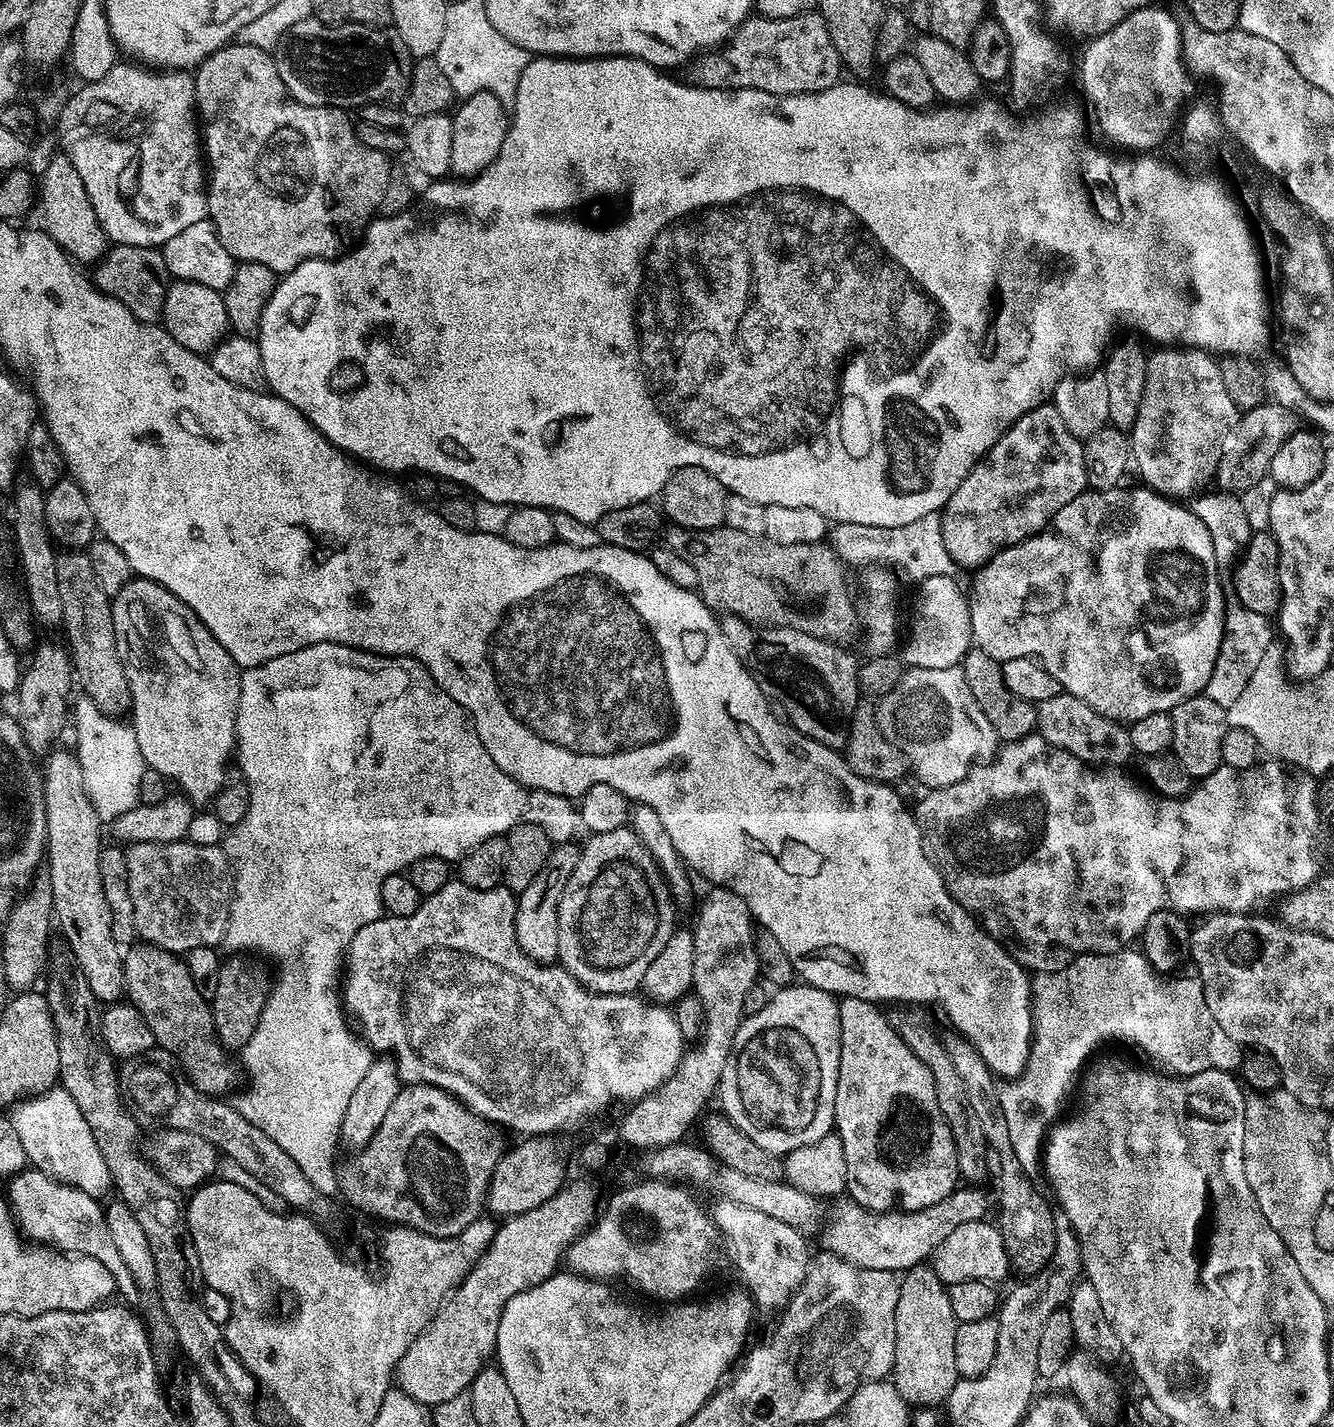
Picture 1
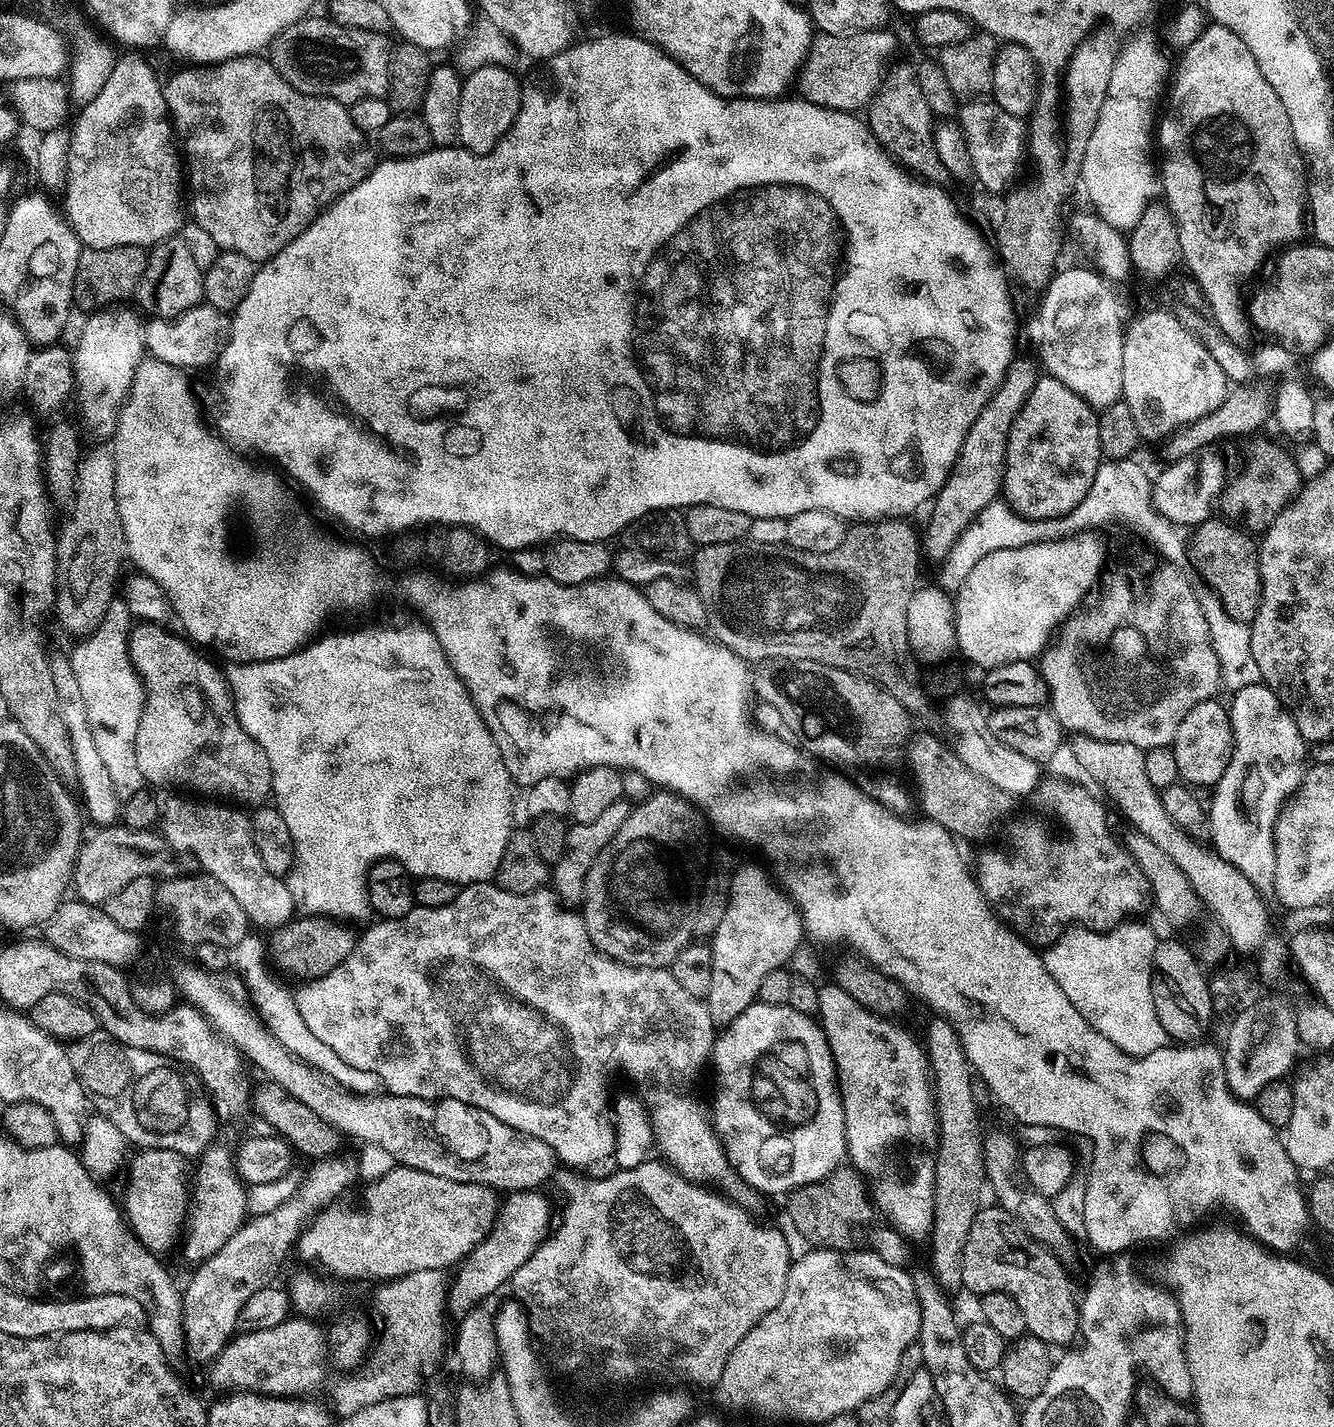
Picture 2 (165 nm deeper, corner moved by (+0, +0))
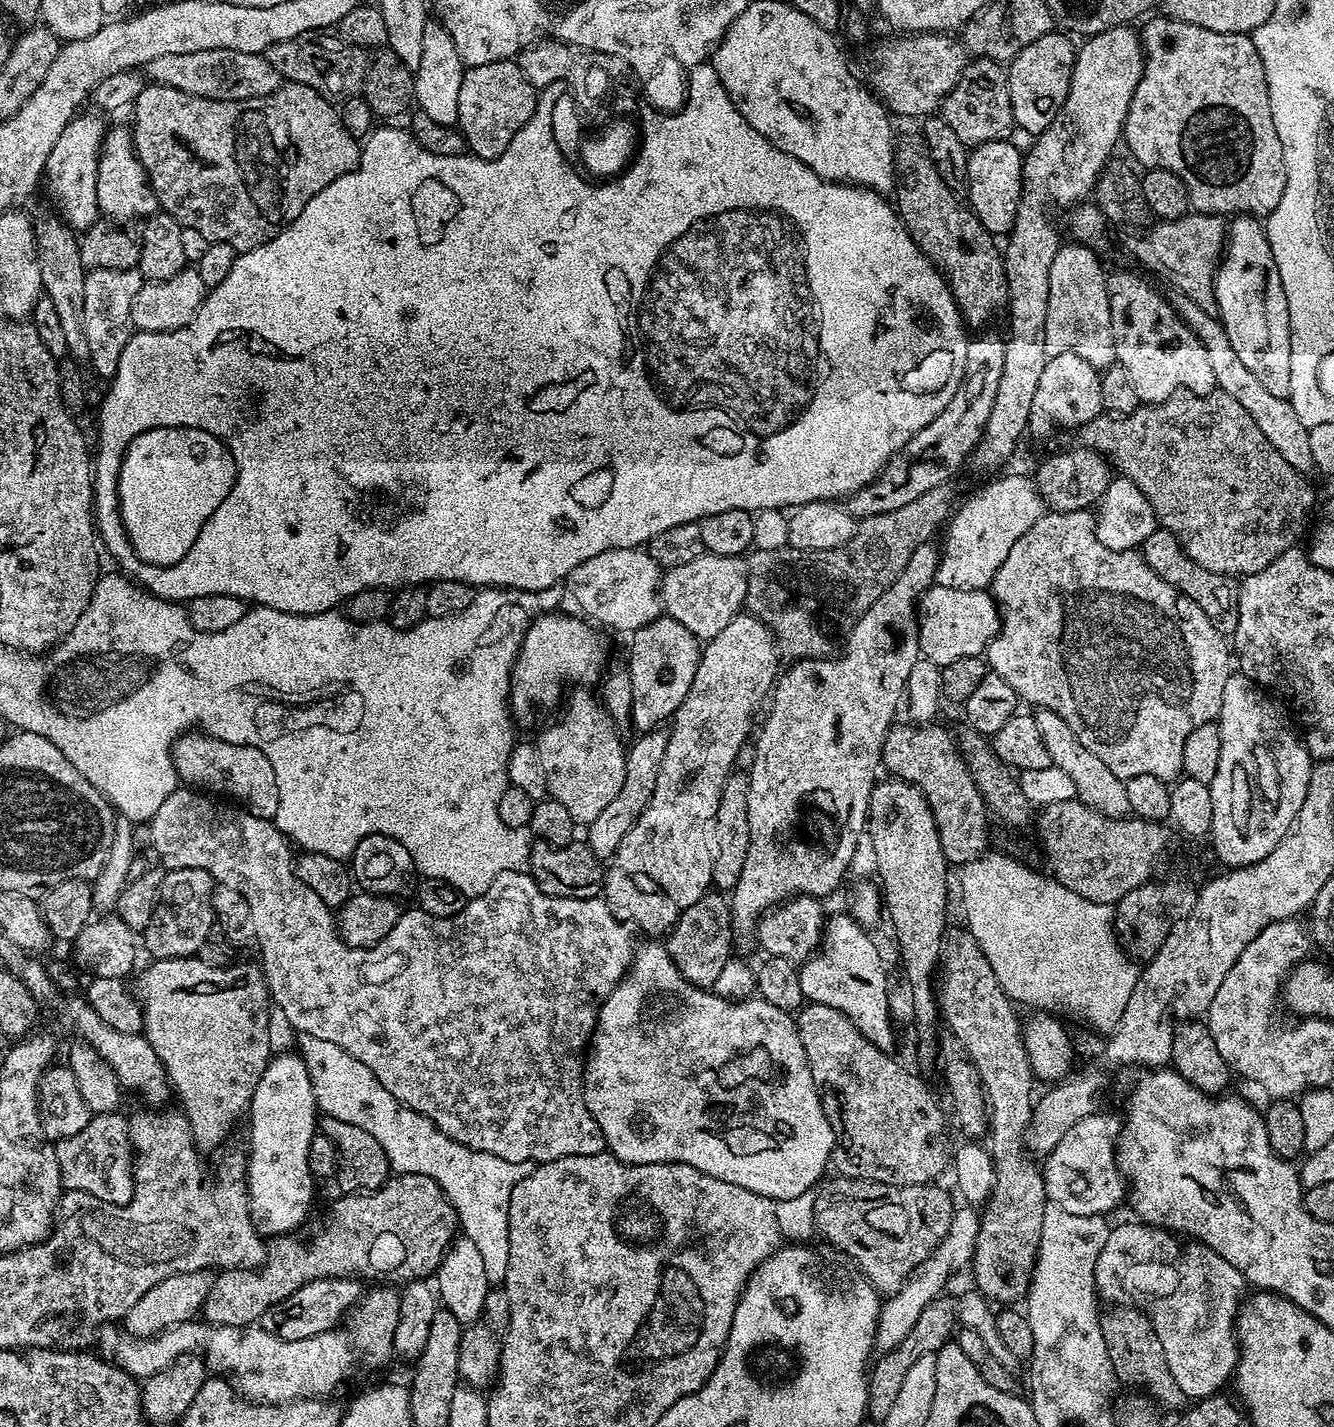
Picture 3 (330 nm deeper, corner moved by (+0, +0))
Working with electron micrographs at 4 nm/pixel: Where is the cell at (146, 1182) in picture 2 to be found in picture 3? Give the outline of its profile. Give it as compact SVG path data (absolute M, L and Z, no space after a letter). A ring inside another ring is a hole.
M120 1110L93 1115L70 1138L55 1141L60 1183L69 1192L85 1192L107 1204L129 1204L134 1194L134 1153L128 1137L130 1120Z

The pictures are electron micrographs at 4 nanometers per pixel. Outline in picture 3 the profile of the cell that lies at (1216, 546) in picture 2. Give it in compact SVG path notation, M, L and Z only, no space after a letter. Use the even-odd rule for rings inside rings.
M1159 526L1153 530L1150 538L1144 540L1142 555L1144 561L1154 570L1154 574L1158 574L1158 578L1170 582L1170 586L1174 586L1182 594L1186 594L1186 598L1202 606L1202 614L1210 618L1214 630L1225 634L1235 632L1238 626L1238 598L1240 597L1237 577L1218 574L1214 570L1206 570L1206 566L1198 566L1198 562L1194 562L1186 554L1176 535Z

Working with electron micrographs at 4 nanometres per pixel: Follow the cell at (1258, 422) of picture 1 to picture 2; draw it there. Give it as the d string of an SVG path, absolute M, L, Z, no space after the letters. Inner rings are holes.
M1208 450L1199 459L1188 456L1185 460L1173 460L1164 466L1152 486L1152 507L1171 523L1195 526L1213 515L1212 507L1215 504L1217 507L1225 487L1224 460Z

